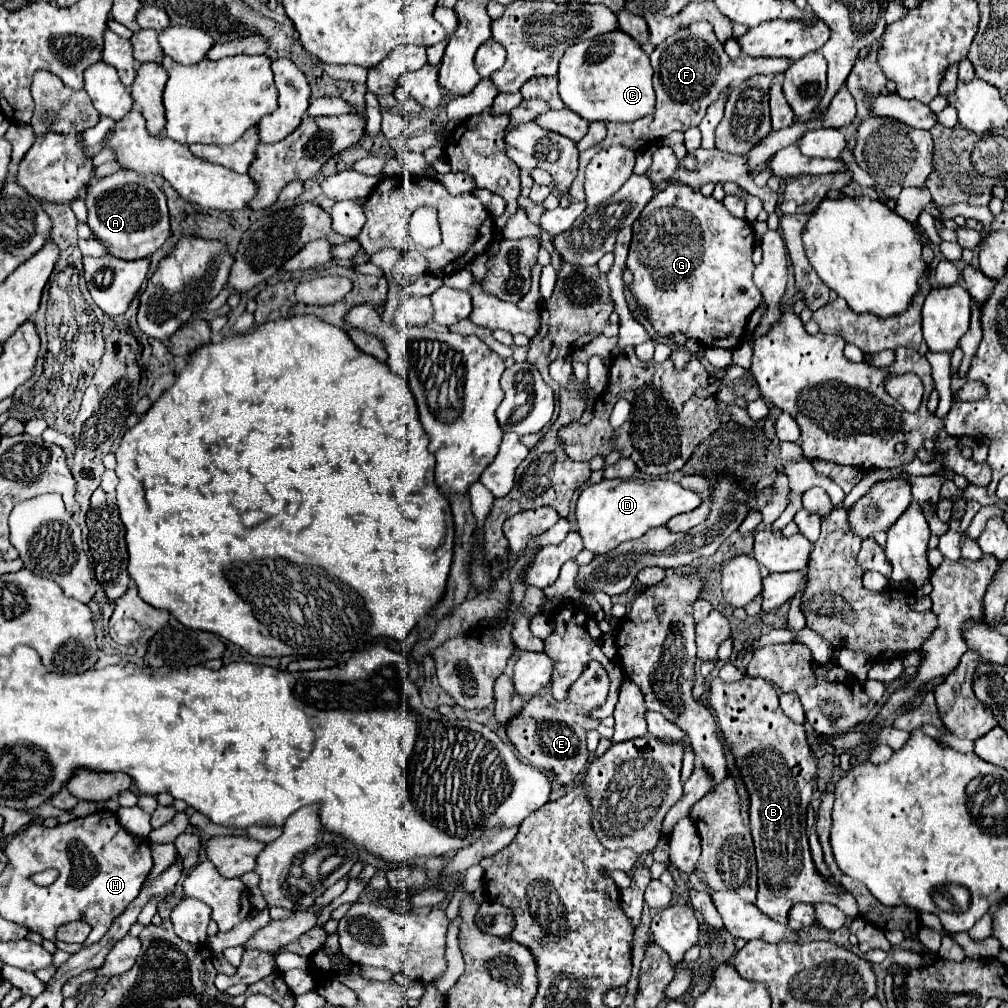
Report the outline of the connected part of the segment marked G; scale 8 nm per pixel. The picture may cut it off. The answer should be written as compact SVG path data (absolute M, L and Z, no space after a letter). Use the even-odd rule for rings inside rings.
M669 182L663 190L655 192L651 204L643 208L639 220L633 224L633 240L627 258L627 266L635 276L631 292L639 304L651 308L647 310L651 326L661 336L671 336L679 330L689 338L701 340L703 346L733 350L743 340L749 316L761 304L761 292L753 284L751 252L753 228L747 220L731 216L723 202L713 196L703 196L685 184Z

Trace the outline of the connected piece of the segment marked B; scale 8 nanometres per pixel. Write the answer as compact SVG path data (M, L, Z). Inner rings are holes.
M711 678L705 688L707 704L715 712L723 742L731 750L751 798L749 826L759 870L755 906L781 924L787 924L787 912L797 902L829 902L839 906L849 918L857 918L859 908L851 892L843 886L833 886L811 858L805 812L817 788L819 762L809 748L805 726L783 714L777 690L763 678L743 678L733 684Z

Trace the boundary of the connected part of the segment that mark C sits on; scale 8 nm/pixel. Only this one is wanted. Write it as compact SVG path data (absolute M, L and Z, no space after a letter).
M621 30L567 48L559 64L559 94L565 106L589 122L633 122L655 108L653 68L639 42Z

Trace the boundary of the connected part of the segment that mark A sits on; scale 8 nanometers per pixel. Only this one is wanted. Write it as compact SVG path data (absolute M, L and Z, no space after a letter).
M119 170L111 176L95 180L87 190L89 228L95 238L109 248L109 254L121 260L139 260L151 256L169 238L169 210L161 188L131 170Z

